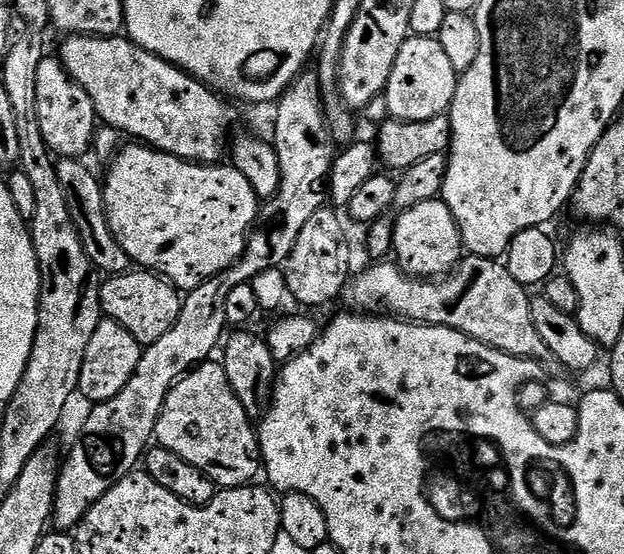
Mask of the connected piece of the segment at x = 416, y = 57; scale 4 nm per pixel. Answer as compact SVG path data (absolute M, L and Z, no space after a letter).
M413 35L407 37L396 55L396 63L392 63L392 75L388 75L384 94L386 109L390 112L387 114L395 121L423 121L443 116L449 110L459 76L438 40Z

